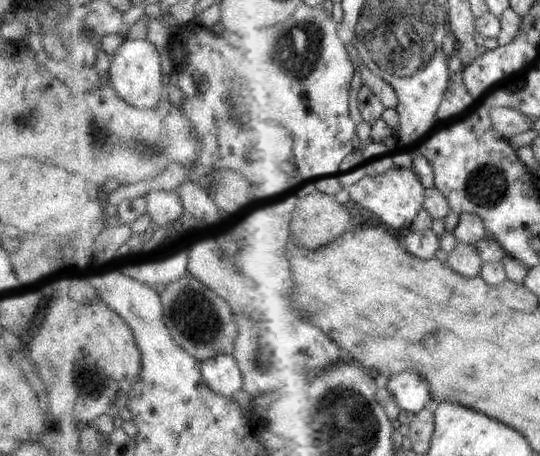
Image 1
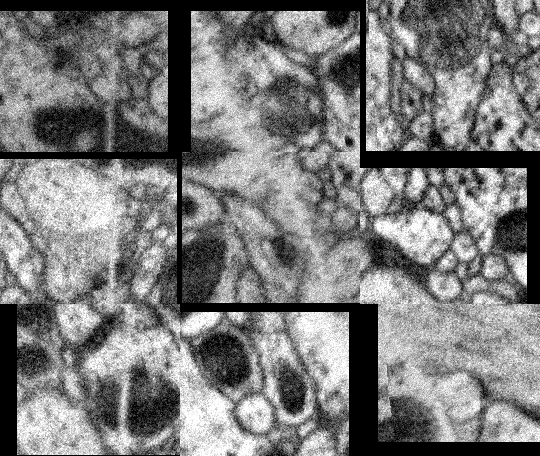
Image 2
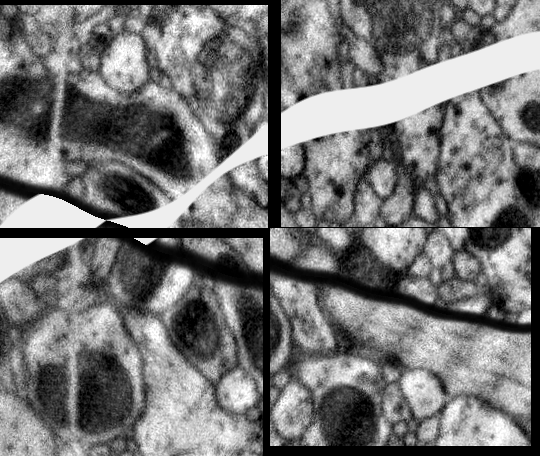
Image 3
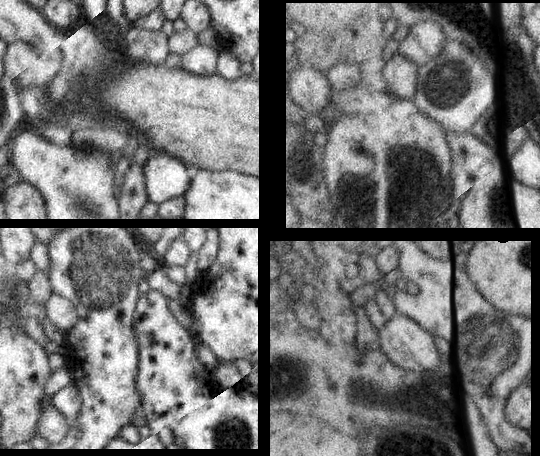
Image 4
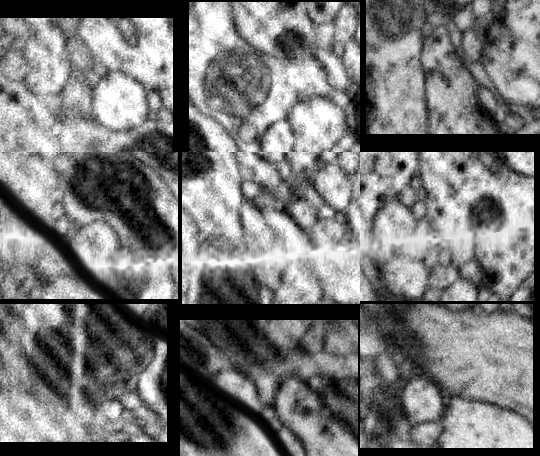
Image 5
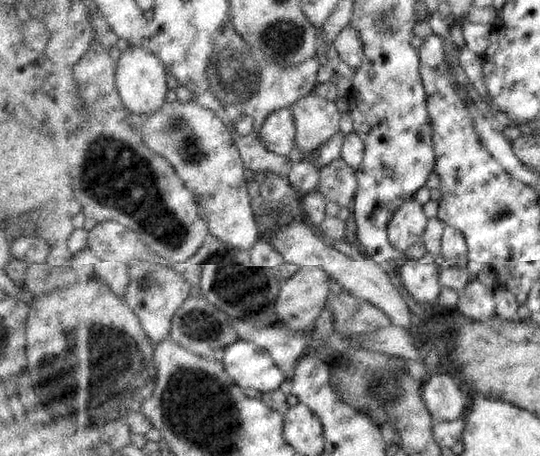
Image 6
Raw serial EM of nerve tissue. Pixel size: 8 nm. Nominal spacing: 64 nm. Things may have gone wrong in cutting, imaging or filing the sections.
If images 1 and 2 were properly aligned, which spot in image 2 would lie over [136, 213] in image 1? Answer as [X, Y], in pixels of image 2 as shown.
[167, 215]

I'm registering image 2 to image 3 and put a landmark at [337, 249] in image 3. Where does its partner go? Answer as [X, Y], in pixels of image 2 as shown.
[365, 243]

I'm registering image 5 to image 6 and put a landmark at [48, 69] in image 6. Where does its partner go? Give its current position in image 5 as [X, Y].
[28, 101]

